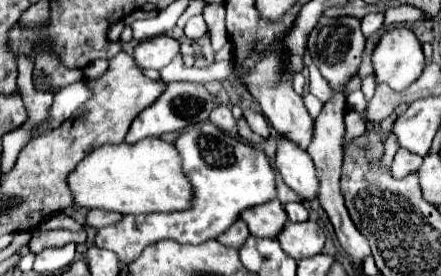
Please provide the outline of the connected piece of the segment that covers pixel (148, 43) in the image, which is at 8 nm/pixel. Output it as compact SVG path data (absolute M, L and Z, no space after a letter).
M161 34L161 36L139 42L133 50L133 60L141 70L149 70L149 68L161 70L173 60L177 52L179 52L177 40L167 34Z

